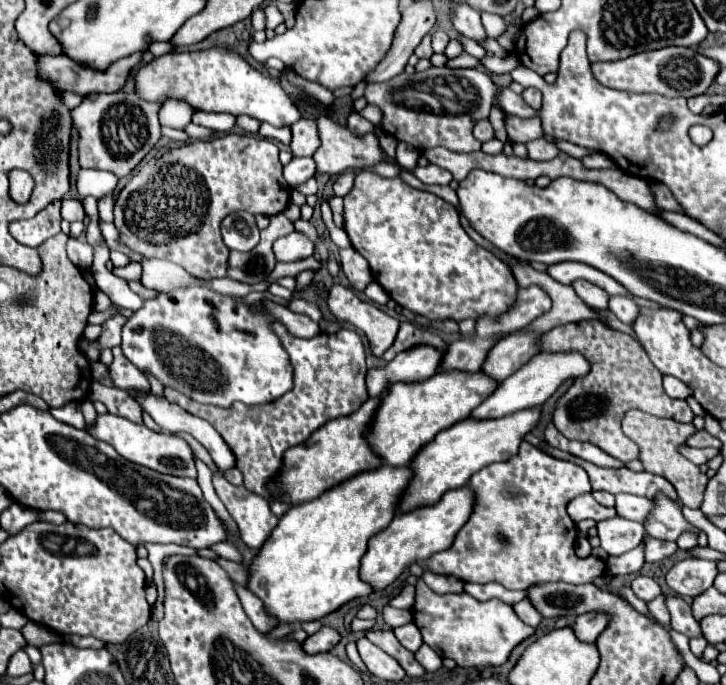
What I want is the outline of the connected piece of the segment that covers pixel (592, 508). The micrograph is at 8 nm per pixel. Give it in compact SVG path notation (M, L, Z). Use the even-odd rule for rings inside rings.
M582 494L568 504L568 514L574 522L582 522L586 518L600 522L600 520L606 520L606 518L614 518L617 512L614 508L604 508L602 504L598 504L592 498L592 494Z

